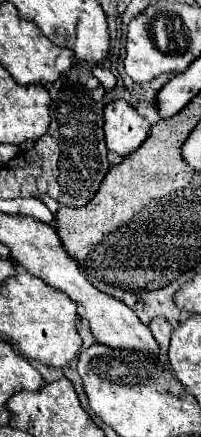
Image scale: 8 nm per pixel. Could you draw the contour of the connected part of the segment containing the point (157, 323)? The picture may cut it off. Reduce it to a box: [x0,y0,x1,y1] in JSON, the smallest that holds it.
[149,317,171,355]

